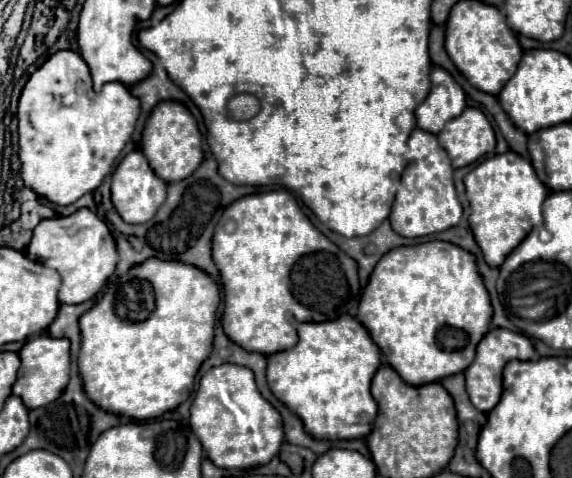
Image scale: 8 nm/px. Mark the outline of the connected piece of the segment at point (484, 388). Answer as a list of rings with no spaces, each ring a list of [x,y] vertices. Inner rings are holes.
[[[494,327],[488,331],[488,335],[484,335],[484,339],[480,341],[480,347],[476,351],[476,359],[472,361],[472,365],[464,371],[466,375],[466,391],[474,403],[474,407],[478,407],[478,411],[488,413],[502,395],[502,369],[508,361],[512,359],[520,359],[520,361],[528,361],[528,359],[536,359],[538,353],[532,347],[530,339],[522,333],[516,331],[508,331],[508,329],[500,329]]]

